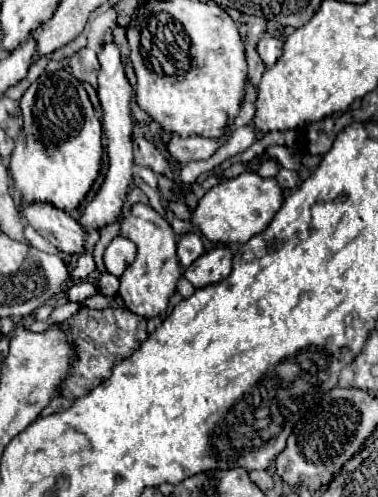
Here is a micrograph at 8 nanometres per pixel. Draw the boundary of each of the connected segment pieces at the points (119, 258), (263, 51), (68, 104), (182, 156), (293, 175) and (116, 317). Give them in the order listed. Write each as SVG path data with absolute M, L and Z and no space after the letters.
M116 235L104 253L106 271L116 277L120 277L134 259L136 259L136 245L122 235Z
M264 35L258 41L258 53L260 53L262 61L266 63L266 67L272 67L278 61L278 57L282 55L282 41L276 39L276 37Z
M66 69L42 73L22 95L20 107L24 127L10 157L10 171L22 201L46 201L64 211L76 209L98 177L104 151L102 123L94 115L86 89Z
M170 135L168 149L174 155L176 161L186 165L188 161L198 161L198 159L210 159L214 151L222 145L220 139L204 139L204 137L188 137L182 139L178 135Z
M280 169L280 173L276 175L276 179L278 179L278 183L280 183L280 187L284 191L294 191L296 185L298 185L298 181L300 181L298 173L290 171L290 169Z
M80 309L70 321L70 339L76 345L76 359L74 359L74 373L62 383L60 393L68 399L78 399L90 393L98 383L110 377L110 371L116 361L128 359L138 347L146 341L146 319L130 313L128 309Z

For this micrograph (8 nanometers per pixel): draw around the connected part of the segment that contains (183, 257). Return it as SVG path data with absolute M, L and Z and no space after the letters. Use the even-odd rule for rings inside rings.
M188 233L186 237L180 239L178 261L180 261L182 267L190 267L190 263L194 263L202 253L204 253L204 245L202 245L202 239L196 233Z

